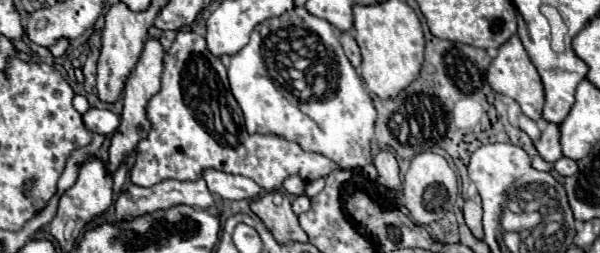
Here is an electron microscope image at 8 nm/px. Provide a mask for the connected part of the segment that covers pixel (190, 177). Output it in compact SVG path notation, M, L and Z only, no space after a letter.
M180 30L176 34L176 40L174 40L172 48L168 50L168 56L164 62L162 88L148 104L148 118L152 122L152 130L138 144L138 156L136 156L134 168L130 172L130 178L136 186L150 188L168 178L194 182L194 180L202 178L202 172L206 168L214 168L214 170L252 178L266 192L272 192L272 190L278 190L288 176L298 174L304 182L312 182L316 178L326 178L336 168L334 162L330 162L330 158L326 158L322 154L314 154L314 152L304 152L296 142L290 142L290 140L284 140L284 138L272 136L272 134L266 134L266 136L248 134L244 128L242 110L230 92L226 68L224 68L222 60L214 58L206 50L204 36L200 36L192 30Z

